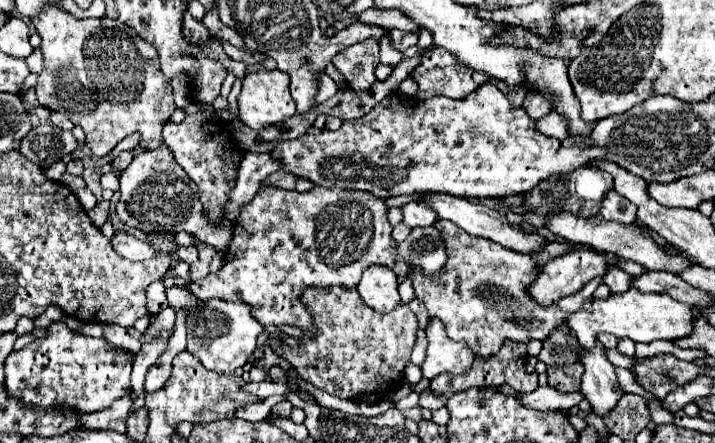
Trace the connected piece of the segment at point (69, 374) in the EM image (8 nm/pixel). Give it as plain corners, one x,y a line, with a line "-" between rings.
53,322
47,332
47,338
37,338
5,360
5,386
11,396
25,404
65,404
85,414
107,408
127,392
133,358
125,350
113,352
105,338
79,336
59,322

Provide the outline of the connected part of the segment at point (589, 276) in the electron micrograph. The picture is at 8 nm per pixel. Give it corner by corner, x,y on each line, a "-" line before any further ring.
575,246
571,252
549,260
543,266
543,272
539,274
539,278
535,280
535,284
529,288
529,294
533,296
533,300
541,306
549,306
559,302
563,296
575,294
577,290
581,290
589,280
593,280
595,276
603,276
603,272
607,272
609,266
617,266
619,258
611,256
611,254
597,254
585,246

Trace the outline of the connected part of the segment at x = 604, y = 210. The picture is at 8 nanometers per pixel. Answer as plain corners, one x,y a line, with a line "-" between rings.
615,190
605,194
601,204
601,216
605,220
613,220
619,224
631,224
637,220
635,204
631,204
629,200
623,200
623,196
619,196

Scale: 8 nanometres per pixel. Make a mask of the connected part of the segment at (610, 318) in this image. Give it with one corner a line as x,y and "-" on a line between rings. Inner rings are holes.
631,288
625,294
613,294
607,300
593,300
593,312
575,312
569,316
569,328
585,348
595,346
599,332
609,332
617,338
627,336
635,342
675,342
693,332
693,322
695,314
691,308
687,308
687,304
679,304
677,300
671,300
671,296
663,294
643,294
637,288

